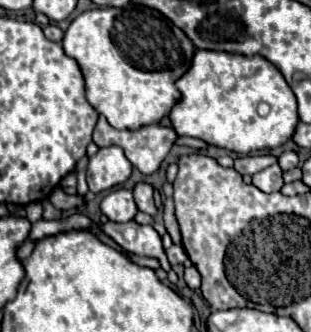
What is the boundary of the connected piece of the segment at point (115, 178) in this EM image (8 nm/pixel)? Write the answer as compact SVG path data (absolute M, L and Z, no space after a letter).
M105 147L99 149L91 159L87 167L87 183L89 191L101 193L115 185L121 185L129 179L133 165L127 167L127 157L121 147Z

